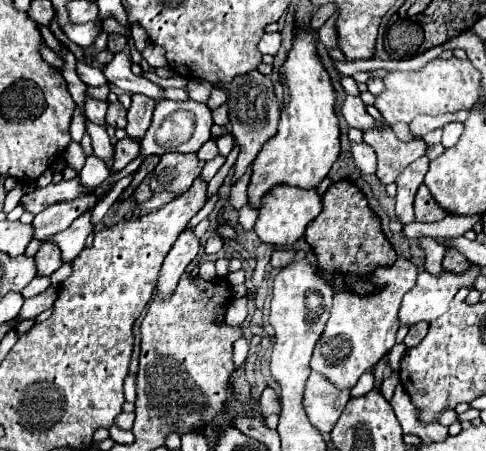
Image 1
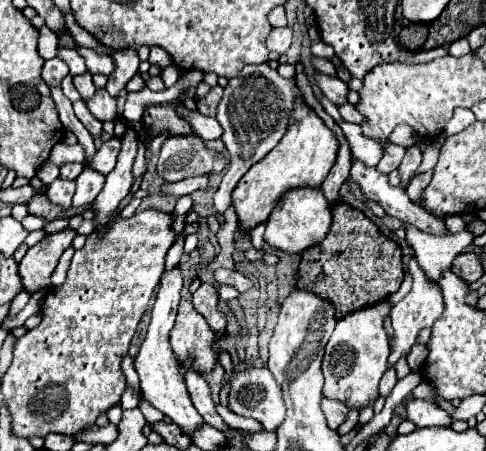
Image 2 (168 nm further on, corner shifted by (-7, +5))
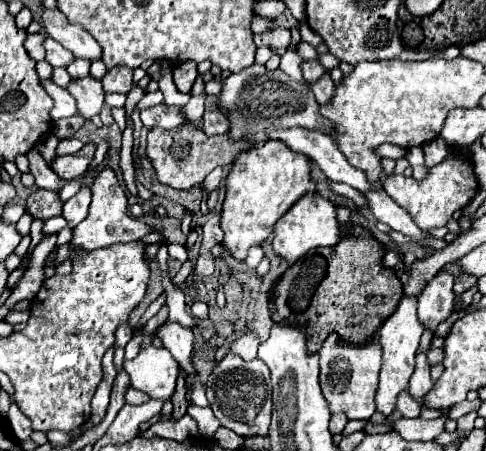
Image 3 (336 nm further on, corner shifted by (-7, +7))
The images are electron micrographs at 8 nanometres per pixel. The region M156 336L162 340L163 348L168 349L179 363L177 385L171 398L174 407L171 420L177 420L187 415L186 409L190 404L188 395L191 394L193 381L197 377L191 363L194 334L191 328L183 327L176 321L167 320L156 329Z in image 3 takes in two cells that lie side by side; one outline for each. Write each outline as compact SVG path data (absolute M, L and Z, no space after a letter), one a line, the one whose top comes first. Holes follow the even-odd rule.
M164 321L156 329L156 336L161 339L163 348L168 349L172 357L184 368L187 373L187 394L191 394L191 387L197 373L194 372L191 363L193 353L194 334L191 328L183 327L176 321Z
M179 367L179 374L177 377L177 385L175 393L172 394L171 402L173 403L173 413L171 413L171 420L177 420L184 415L187 415L187 407L190 404L187 394L187 373L184 368Z

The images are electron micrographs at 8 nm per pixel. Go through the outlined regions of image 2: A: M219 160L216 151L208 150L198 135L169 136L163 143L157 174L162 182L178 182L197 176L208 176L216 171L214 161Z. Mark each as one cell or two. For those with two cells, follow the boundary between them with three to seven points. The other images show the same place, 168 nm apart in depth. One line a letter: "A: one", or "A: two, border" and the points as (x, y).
A: one

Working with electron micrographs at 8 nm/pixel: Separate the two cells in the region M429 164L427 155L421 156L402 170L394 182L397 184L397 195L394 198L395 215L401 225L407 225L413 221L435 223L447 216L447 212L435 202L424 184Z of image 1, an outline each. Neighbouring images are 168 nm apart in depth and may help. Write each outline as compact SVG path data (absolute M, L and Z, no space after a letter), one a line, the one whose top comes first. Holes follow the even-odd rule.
M427 155L421 156L402 170L400 176L397 176L394 182L397 184L397 195L394 198L395 215L401 225L407 225L415 221L413 202L418 188L424 183L429 164Z
M424 183L417 190L413 207L416 222L435 223L447 216L447 212L435 202L435 199L431 196L431 192L429 192Z

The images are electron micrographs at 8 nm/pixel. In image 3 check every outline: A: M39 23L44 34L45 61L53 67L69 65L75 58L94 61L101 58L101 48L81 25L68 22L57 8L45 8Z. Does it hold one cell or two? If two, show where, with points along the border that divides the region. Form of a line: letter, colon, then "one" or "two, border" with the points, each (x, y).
A: two, border (44, 35), (47, 34), (53, 40), (59, 42), (72, 53), (74, 58)

